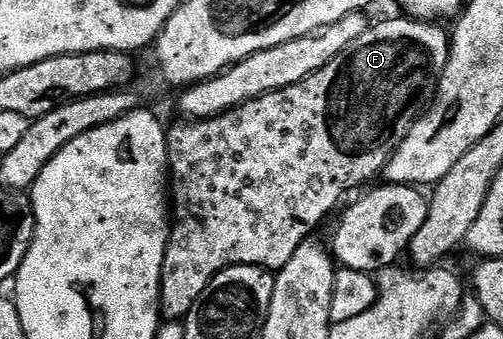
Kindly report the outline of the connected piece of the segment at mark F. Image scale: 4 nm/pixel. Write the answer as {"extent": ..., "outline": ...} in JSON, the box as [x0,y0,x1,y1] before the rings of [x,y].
{"extent":[160,20,451,321],"outline":[[[382,20],[375,23],[344,54],[336,54],[328,66],[316,70],[308,78],[288,86],[284,90],[276,90],[256,98],[252,102],[244,102],[227,112],[221,112],[219,116],[213,116],[207,120],[190,120],[182,122],[186,124],[169,125],[166,134],[166,158],[168,172],[172,177],[172,227],[170,229],[170,241],[166,247],[166,257],[162,267],[162,285],[160,286],[160,302],[162,303],[162,315],[167,321],[185,321],[186,316],[192,310],[194,303],[204,294],[204,290],[212,282],[216,274],[220,274],[226,268],[237,264],[255,264],[258,268],[277,270],[282,268],[300,250],[304,241],[315,235],[318,223],[349,194],[353,188],[361,186],[365,180],[373,176],[381,177],[386,170],[386,163],[392,158],[392,154],[404,142],[408,130],[418,121],[419,116],[430,107],[435,94],[438,92],[438,83],[448,66],[450,57],[451,37],[434,22],[425,20]]]}

